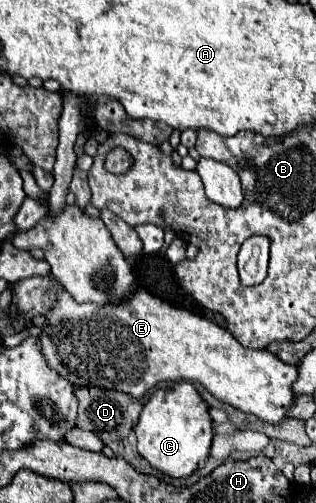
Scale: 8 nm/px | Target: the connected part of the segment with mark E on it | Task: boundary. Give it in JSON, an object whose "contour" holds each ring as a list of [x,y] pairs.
{"contour":[[[138,287],[138,291],[132,291],[132,295],[124,303],[108,303],[102,307],[76,303],[66,289],[58,289],[58,301],[50,307],[50,311],[46,311],[44,317],[46,325],[42,327],[42,333],[38,337],[42,345],[42,355],[58,375],[62,375],[76,387],[114,389],[140,399],[160,381],[198,381],[218,401],[244,413],[252,413],[266,423],[282,421],[294,399],[294,393],[290,389],[294,379],[298,377],[294,365],[282,363],[266,349],[242,347],[236,339],[232,339],[226,329],[192,311],[172,307],[166,301],[150,295],[142,287]]]}

